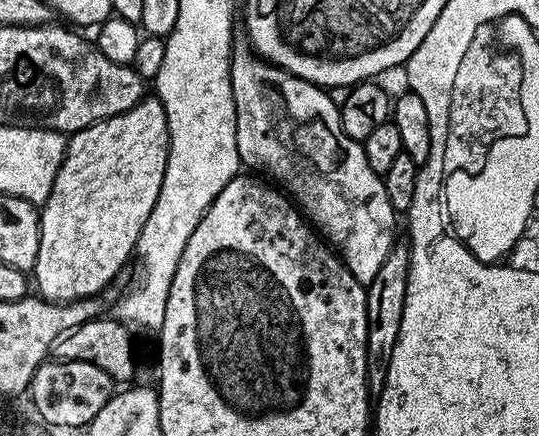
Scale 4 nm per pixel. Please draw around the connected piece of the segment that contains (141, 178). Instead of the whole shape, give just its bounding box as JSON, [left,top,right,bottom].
[34,96,168,302]

